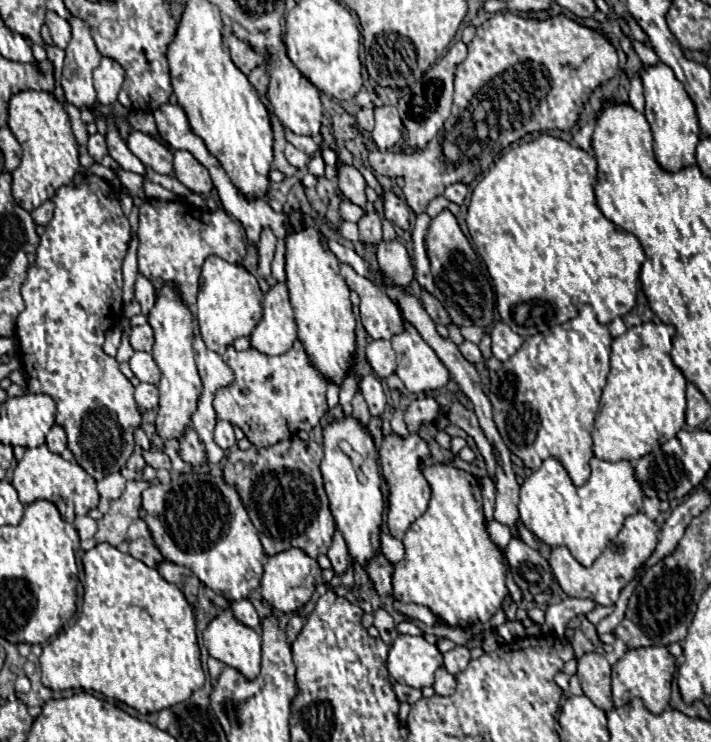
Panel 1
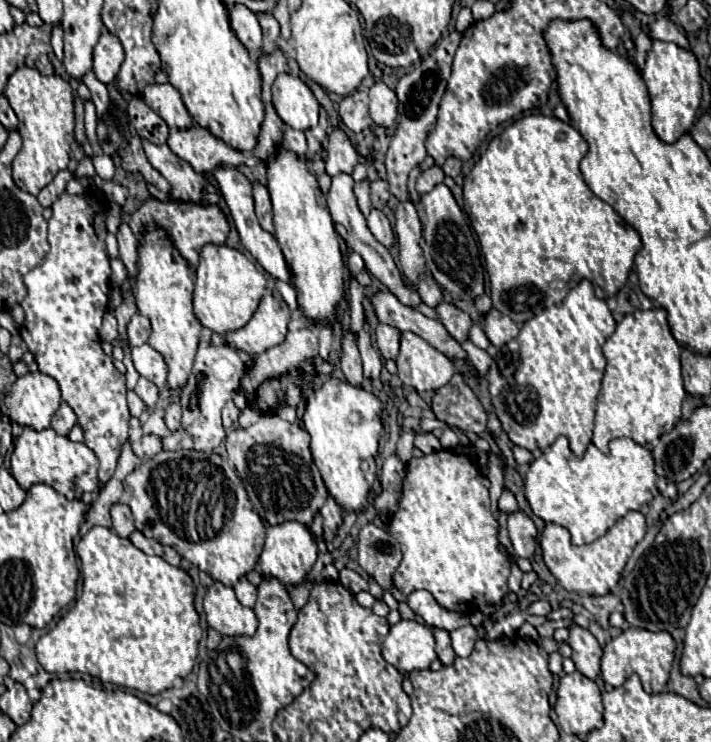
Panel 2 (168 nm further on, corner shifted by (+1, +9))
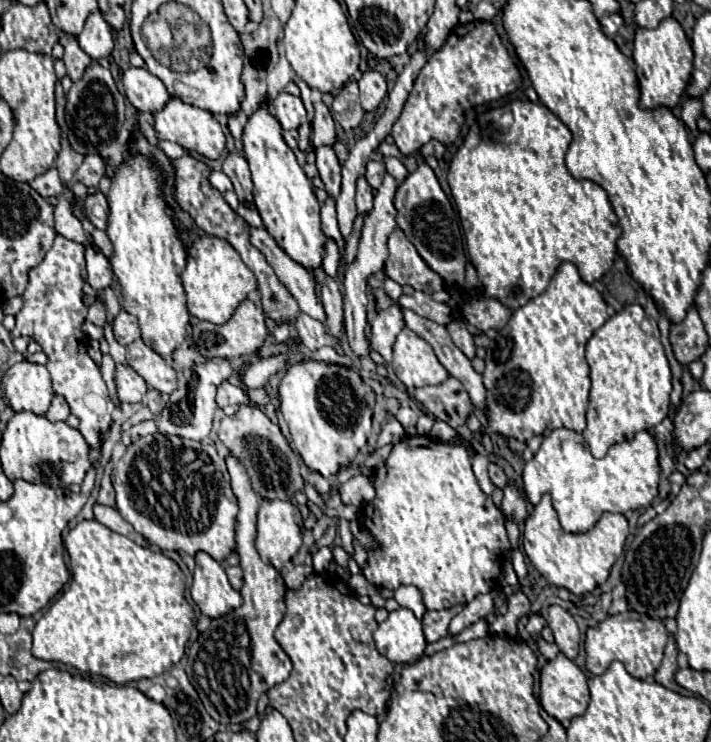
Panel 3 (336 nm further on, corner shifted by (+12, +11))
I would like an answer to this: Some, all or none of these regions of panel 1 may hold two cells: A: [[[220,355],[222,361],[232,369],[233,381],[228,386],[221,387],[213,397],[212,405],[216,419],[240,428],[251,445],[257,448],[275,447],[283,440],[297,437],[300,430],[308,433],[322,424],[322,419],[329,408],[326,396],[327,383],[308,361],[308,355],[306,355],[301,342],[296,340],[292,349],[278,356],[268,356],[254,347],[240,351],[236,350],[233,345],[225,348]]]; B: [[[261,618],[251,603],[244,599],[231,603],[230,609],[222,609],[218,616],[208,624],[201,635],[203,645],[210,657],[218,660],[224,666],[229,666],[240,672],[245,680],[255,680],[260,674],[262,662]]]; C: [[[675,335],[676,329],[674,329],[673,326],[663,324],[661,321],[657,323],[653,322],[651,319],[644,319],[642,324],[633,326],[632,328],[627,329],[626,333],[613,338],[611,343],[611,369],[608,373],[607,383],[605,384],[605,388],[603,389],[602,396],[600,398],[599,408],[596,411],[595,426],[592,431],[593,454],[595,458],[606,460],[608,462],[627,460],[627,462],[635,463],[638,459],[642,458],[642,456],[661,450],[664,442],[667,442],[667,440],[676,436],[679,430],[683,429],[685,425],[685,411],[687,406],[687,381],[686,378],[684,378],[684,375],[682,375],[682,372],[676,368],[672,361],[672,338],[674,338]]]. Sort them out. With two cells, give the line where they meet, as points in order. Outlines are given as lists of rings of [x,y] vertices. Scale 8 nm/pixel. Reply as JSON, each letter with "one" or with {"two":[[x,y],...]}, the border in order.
{"A":"one","B":{"two":[[231,608],[231,613],[241,623],[259,632]]},"C":"one"}

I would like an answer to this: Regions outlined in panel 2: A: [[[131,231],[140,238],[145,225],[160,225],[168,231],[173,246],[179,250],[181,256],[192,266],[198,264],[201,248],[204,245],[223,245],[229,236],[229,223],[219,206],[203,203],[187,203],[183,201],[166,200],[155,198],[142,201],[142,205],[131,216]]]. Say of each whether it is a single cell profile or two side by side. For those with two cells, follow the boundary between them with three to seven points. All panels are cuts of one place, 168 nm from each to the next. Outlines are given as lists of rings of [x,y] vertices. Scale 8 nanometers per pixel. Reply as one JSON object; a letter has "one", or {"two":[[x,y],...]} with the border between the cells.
{"A":"one"}

